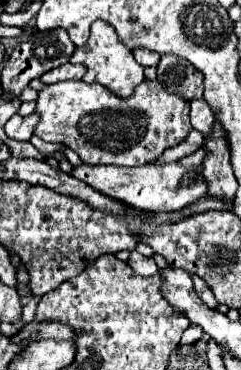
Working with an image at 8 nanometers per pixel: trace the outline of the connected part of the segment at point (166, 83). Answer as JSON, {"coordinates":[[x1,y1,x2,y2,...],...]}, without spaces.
{"coordinates":[[161,56,157,80,167,92,179,94,181,98,187,98,187,102,203,98,203,74,183,58]]}

